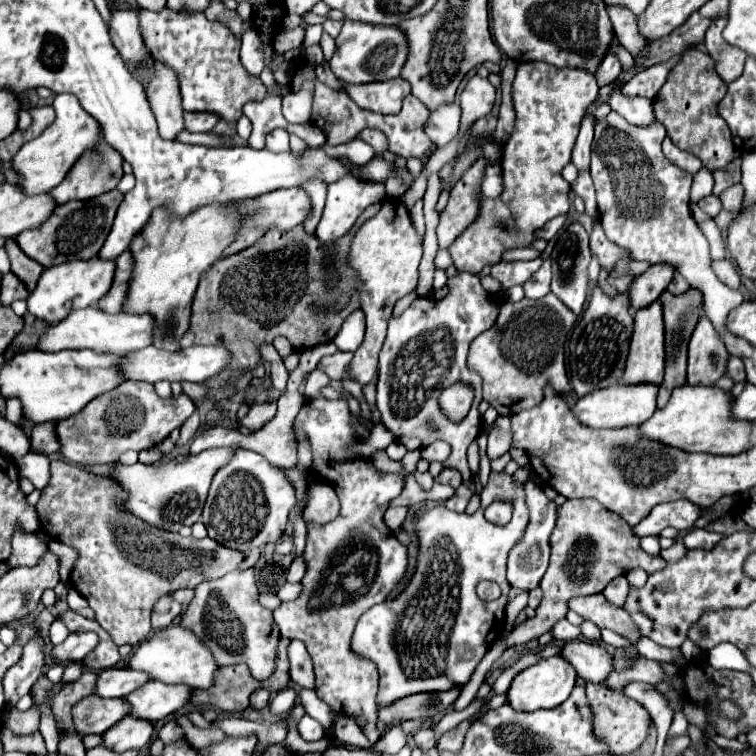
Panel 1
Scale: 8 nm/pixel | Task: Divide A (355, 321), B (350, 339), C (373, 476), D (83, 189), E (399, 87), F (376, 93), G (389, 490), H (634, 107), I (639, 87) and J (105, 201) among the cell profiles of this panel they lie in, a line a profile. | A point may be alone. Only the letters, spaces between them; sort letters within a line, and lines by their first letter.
A B
C G
D
E F
H
I
J

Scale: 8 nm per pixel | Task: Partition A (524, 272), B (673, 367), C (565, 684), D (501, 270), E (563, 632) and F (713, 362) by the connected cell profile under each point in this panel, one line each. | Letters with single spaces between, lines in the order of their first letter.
A D
B
C
E
F

